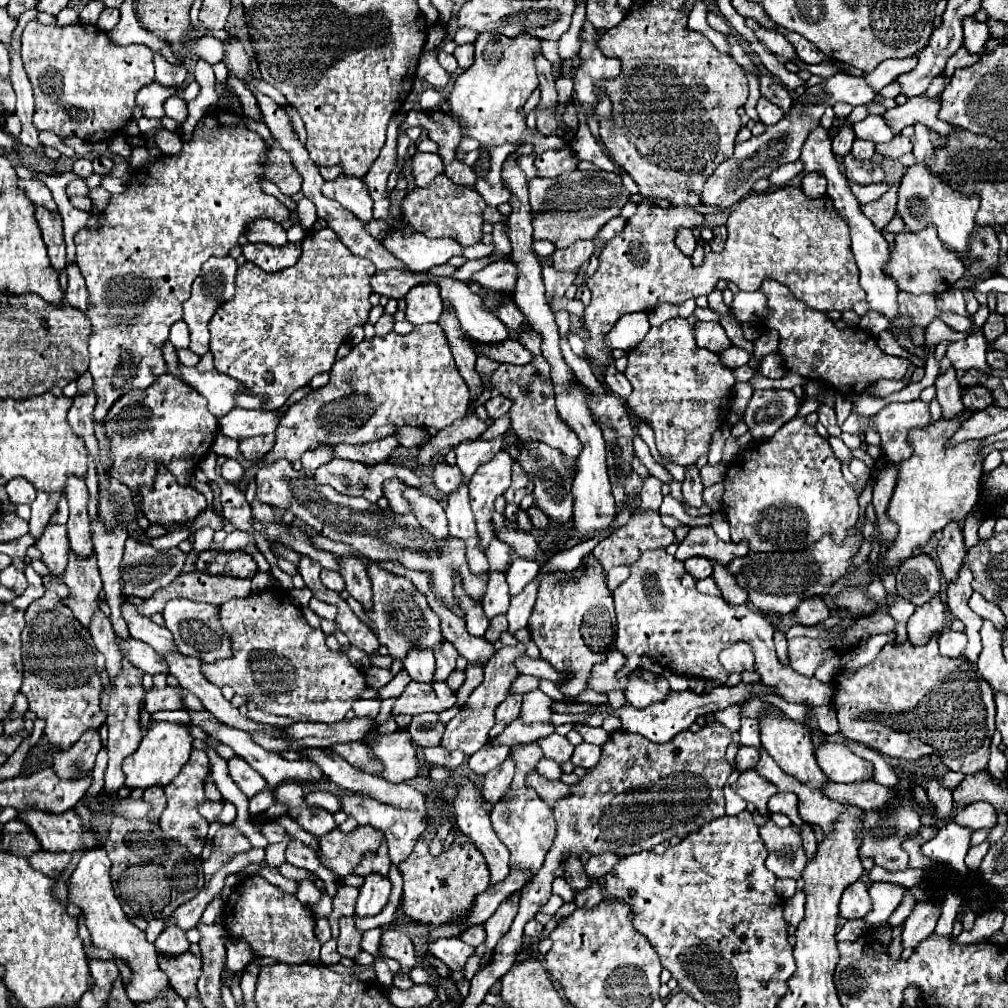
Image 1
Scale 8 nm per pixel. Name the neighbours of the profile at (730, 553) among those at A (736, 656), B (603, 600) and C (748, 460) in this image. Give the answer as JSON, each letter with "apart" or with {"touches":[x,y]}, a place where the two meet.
{"A":"apart","B":"apart","C":{"touches":[741,540]}}

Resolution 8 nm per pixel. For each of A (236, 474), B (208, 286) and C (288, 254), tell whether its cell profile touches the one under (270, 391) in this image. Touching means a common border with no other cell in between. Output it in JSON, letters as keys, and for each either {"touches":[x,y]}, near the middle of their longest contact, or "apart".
{"A":"apart","B":{"touches":[219,308]},"C":{"touches":[277,270]}}

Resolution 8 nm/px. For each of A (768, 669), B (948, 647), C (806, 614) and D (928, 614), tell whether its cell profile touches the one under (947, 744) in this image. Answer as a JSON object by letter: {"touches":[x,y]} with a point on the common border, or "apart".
{"A":{"touches":[832,693]},"B":{"touches":[943,654]},"C":"apart","D":{"touches":[923,644]}}

